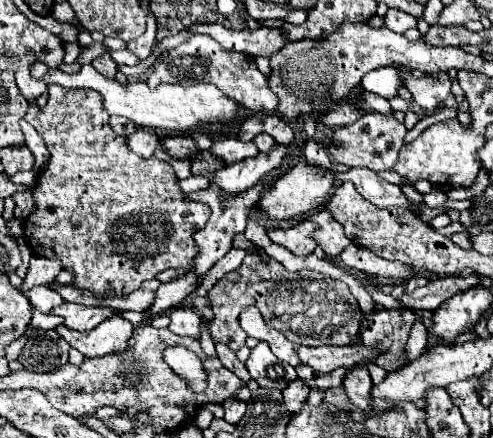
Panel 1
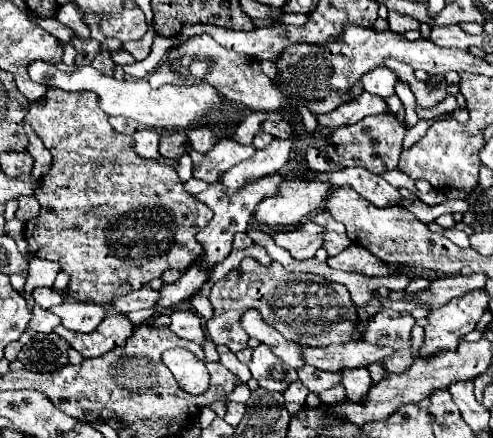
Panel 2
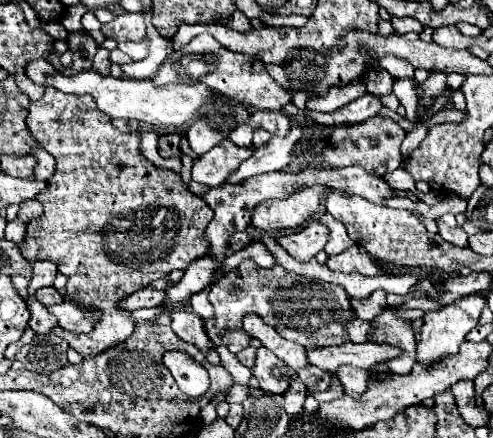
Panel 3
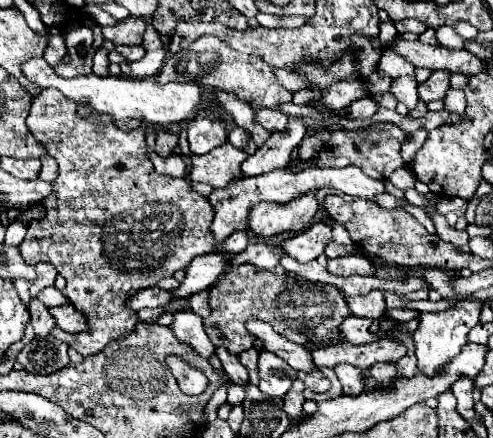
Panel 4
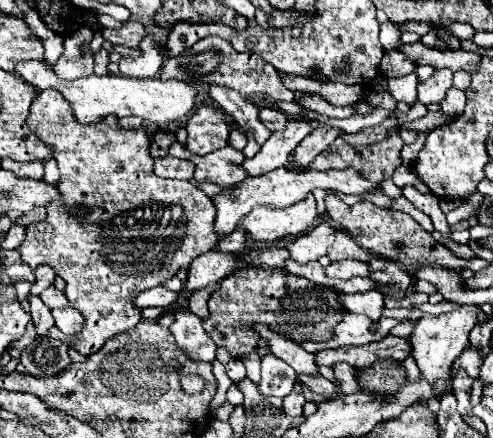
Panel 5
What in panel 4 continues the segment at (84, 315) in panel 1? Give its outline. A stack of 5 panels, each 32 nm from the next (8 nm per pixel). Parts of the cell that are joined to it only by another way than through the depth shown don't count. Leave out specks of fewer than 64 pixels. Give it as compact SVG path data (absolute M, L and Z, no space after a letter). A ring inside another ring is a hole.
M66 304L66 306L58 306L58 308L52 308L50 314L54 316L58 328L68 334L74 334L74 332L82 332L86 328L86 316L80 314L72 304Z

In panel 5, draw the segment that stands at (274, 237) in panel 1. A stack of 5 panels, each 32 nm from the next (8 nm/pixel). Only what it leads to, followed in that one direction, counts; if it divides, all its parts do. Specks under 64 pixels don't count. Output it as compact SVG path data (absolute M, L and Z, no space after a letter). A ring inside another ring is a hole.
M322 222L306 236L300 236L300 238L288 242L286 248L288 248L290 256L300 264L306 264L310 260L318 260L320 256L328 254L328 248L336 240L334 230L336 228L330 222Z

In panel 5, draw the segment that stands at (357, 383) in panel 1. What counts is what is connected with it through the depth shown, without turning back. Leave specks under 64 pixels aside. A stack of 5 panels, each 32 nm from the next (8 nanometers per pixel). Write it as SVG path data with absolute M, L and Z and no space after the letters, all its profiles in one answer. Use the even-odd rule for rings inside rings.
M340 362L340 364L334 364L332 370L334 370L334 378L340 382L342 394L354 394L360 390L360 386L356 384L356 374L350 364Z

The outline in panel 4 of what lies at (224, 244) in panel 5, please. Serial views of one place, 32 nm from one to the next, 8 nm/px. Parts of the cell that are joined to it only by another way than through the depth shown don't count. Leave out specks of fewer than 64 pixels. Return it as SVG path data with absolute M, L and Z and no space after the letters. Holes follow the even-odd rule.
M244 230L232 234L228 240L224 240L224 252L226 254L238 254L248 246L248 236Z

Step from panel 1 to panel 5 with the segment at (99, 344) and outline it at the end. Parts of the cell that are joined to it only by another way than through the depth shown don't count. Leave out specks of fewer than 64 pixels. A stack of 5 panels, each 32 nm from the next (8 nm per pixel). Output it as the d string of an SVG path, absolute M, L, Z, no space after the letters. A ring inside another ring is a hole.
M44 90L42 94L38 94L38 98L34 100L32 104L32 110L30 110L30 118L28 118L28 126L40 136L40 140L44 140L46 144L52 146L52 154L58 162L58 168L60 168L60 182L58 182L58 190L62 192L62 198L74 198L76 202L82 202L82 204L88 204L92 206L94 210L90 212L90 216L84 216L82 220L78 218L72 218L72 216L66 216L66 210L60 208L60 210L52 210L46 220L42 224L32 224L26 228L26 236L24 236L24 242L22 246L18 246L16 250L20 252L24 264L28 264L30 268L36 268L38 264L48 264L54 268L56 276L60 276L64 282L66 282L66 288L64 288L64 294L66 298L70 300L70 304L80 310L80 314L84 316L84 328L82 332L74 334L74 336L64 336L58 328L50 328L48 330L48 336L50 338L56 338L56 340L62 340L66 342L70 348L78 350L82 356L90 356L94 352L98 352L106 340L110 340L112 336L116 336L118 332L124 332L126 328L134 328L140 320L142 320L142 310L136 308L134 304L134 298L144 292L146 288L154 288L154 286L160 286L162 282L166 282L168 278L172 278L182 266L190 266L190 262L194 258L198 258L200 254L206 254L210 252L216 242L220 240L220 236L216 236L216 230L212 228L214 224L214 218L216 218L216 208L212 204L212 198L208 194L204 194L202 190L198 190L196 184L192 182L186 182L186 180L162 180L158 178L154 172L152 172L152 156L148 154L148 148L150 148L150 138L148 134L142 130L142 128L132 128L132 130L124 130L124 128L114 128L114 126L120 126L118 124L118 118L116 116L108 116L104 122L100 124L76 124L76 118L70 110L70 104L64 100L64 96L60 96L60 92L56 90Z

